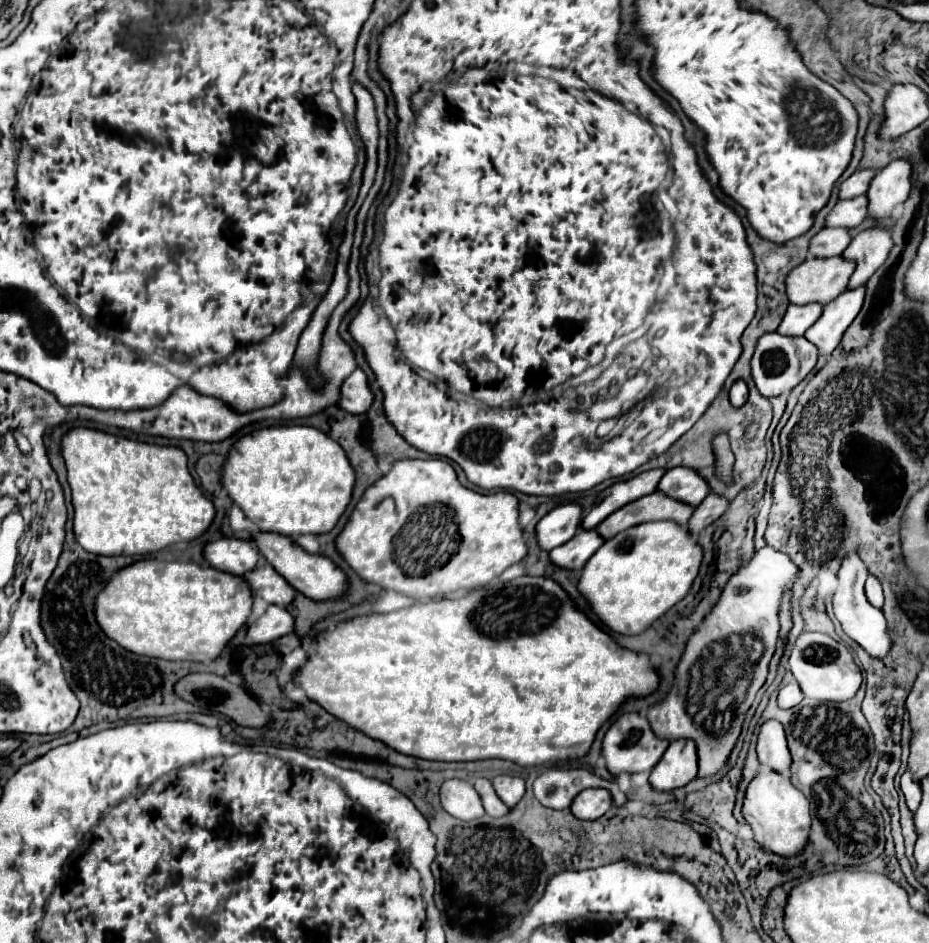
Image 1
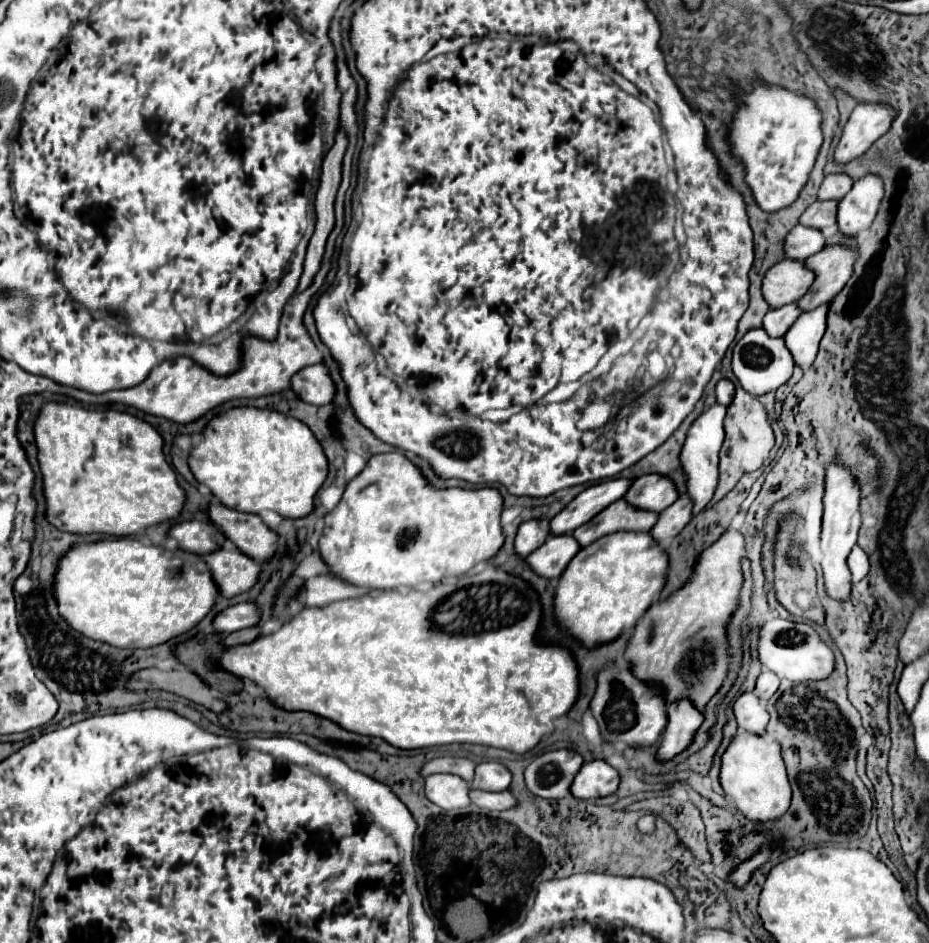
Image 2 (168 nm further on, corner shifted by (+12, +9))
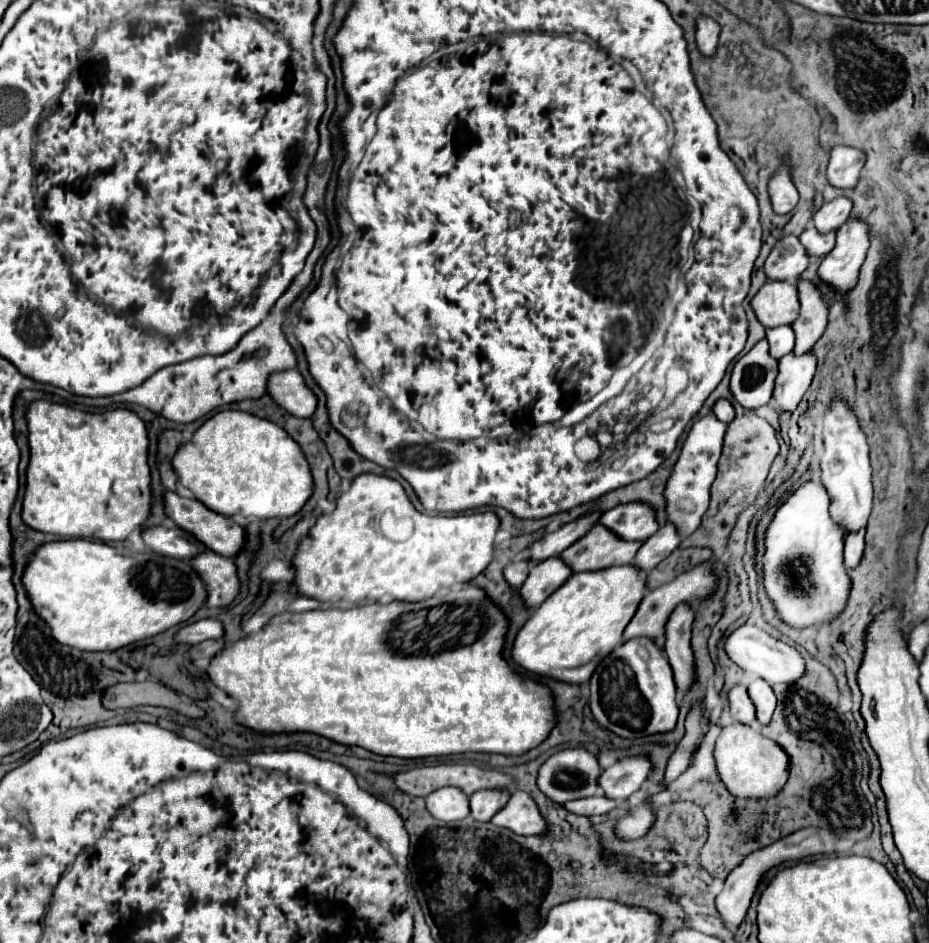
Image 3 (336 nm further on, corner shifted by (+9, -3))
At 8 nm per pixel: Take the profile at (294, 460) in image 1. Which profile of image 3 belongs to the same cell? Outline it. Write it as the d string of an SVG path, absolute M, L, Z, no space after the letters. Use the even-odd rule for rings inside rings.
M244 411L212 415L172 457L174 473L194 497L222 515L290 517L312 495L312 473L300 447L278 425Z

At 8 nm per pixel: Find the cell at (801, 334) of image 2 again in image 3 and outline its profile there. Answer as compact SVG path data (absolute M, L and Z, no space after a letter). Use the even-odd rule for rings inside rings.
M788 353L778 361L778 377L774 383L772 399L776 401L776 411L788 411L792 413L798 403L802 401L802 395L812 383L814 371L816 371L816 359L812 353L806 355L794 355Z

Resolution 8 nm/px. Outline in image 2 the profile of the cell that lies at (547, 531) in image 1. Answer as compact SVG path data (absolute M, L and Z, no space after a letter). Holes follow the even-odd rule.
M529 519L519 525L519 533L515 537L515 551L525 557L533 553L539 545L543 545L547 537L549 537L549 529L541 525L541 519Z

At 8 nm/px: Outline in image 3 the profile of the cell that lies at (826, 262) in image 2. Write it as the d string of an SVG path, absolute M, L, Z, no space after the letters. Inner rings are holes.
M798 281L798 299L800 299L800 317L792 323L796 333L794 353L808 353L816 341L822 337L828 323L828 307L822 299L822 293L810 281Z

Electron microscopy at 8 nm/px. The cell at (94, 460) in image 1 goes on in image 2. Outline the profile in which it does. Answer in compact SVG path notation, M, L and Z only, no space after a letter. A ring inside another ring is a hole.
M47 403L37 421L35 421L35 441L39 447L39 465L43 471L43 487L45 487L45 497L47 497L47 519L51 525L55 525L61 531L67 533L75 533L75 535L111 535L111 537L129 537L135 533L141 533L143 529L151 527L151 525L161 525L165 521L171 521L175 517L179 517L179 513L185 507L187 495L181 489L181 485L177 483L177 473L173 471L173 467L167 463L167 457L163 453L163 437L145 421L123 413L123 411L113 411L113 409L103 409L103 411L87 411L81 407L71 407L67 403Z

